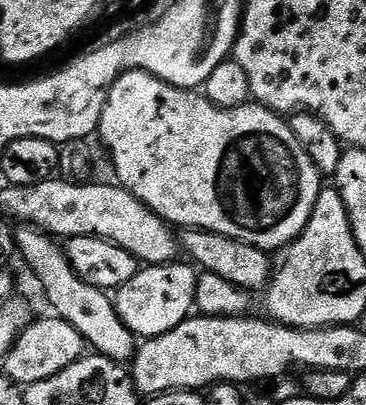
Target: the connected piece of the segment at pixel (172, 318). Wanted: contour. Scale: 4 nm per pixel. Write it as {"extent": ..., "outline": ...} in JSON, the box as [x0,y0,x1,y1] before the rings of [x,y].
{"extent":[114,261,198,340],"outline":[[[173,261],[141,266],[140,272],[121,287],[115,288],[114,302],[118,317],[141,340],[157,339],[162,333],[170,333],[183,319],[193,314],[196,301],[198,271],[191,262]]]}

